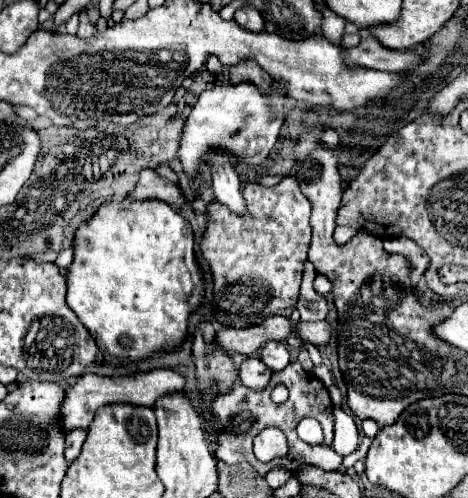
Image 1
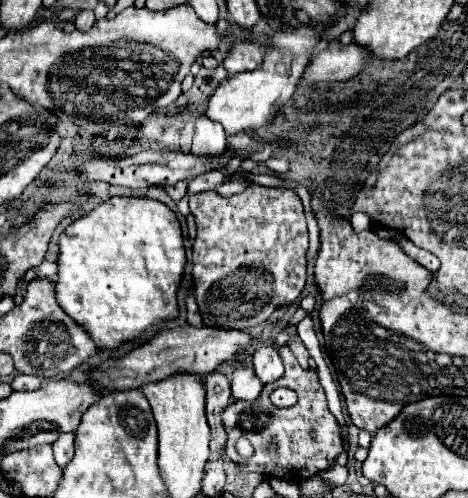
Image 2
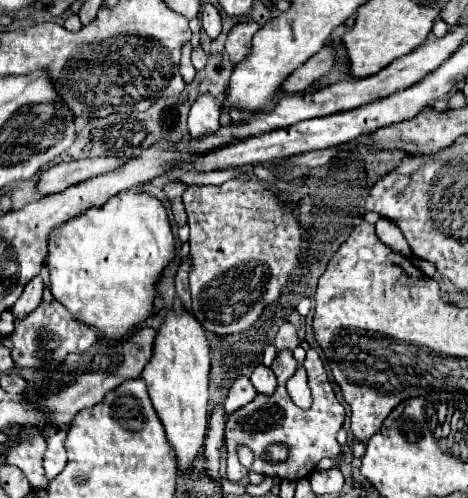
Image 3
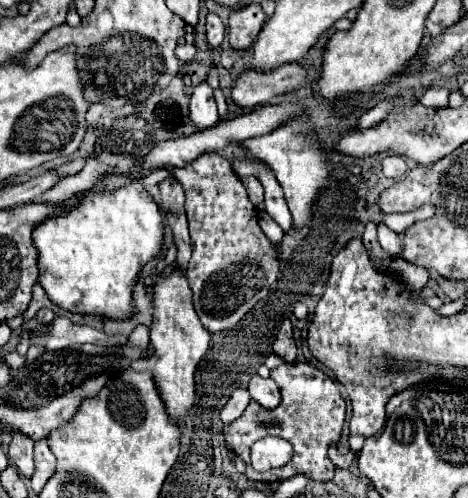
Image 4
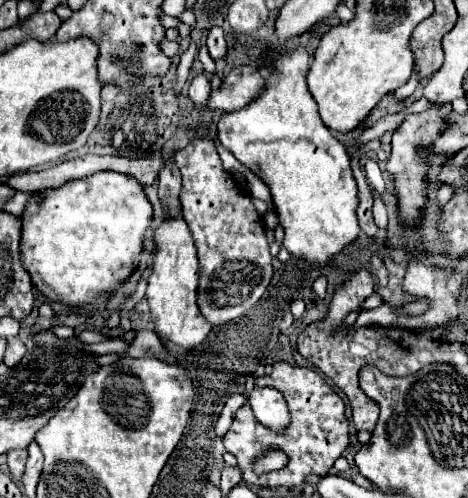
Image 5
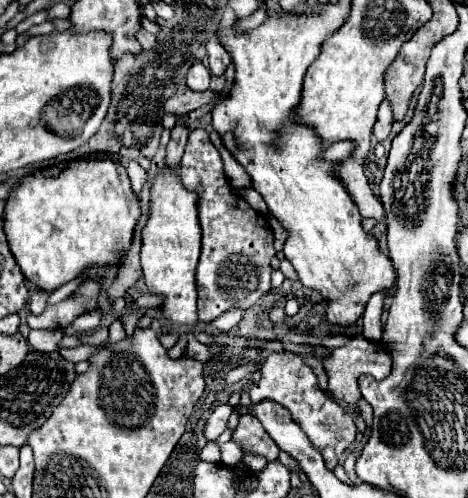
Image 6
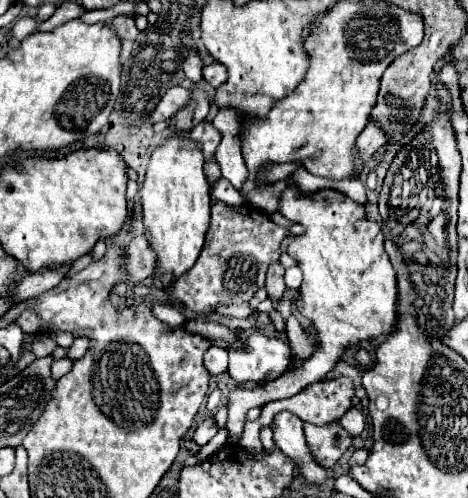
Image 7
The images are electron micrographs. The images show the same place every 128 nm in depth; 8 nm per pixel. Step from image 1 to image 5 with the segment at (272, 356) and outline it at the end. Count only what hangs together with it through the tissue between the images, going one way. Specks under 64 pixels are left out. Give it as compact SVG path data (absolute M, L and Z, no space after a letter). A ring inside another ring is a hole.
M254 388L252 396L248 398L248 404L256 420L272 432L280 434L284 432L284 428L290 426L290 412L286 400L274 388Z

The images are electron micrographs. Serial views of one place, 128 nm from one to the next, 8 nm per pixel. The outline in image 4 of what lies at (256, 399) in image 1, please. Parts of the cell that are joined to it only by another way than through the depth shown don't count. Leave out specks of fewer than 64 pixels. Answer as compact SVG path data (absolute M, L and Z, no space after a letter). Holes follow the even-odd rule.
M302 362L302 364L282 364L270 372L282 392L280 408L272 412L264 412L256 402L250 402L248 408L242 412L238 420L224 426L224 438L228 446L246 462L246 478L256 482L280 482L292 478L294 474L306 474L310 480L332 480L334 464L328 458L328 448L332 442L338 442L342 436L344 426L344 412L346 404L338 390L338 386L318 368ZM264 436L280 436L294 446L292 460L276 470L270 472L256 472L250 466L250 446L252 442Z

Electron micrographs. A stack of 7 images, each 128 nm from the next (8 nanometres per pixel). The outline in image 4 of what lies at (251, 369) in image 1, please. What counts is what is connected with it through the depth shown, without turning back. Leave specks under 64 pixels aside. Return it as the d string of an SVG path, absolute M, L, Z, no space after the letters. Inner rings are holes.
M244 388L234 390L232 398L228 400L228 404L226 404L226 406L222 408L222 412L220 412L220 420L222 420L224 424L234 422L236 418L240 418L240 414L242 414L242 412L244 412L244 408L248 406L248 402L250 402L248 390L244 390Z

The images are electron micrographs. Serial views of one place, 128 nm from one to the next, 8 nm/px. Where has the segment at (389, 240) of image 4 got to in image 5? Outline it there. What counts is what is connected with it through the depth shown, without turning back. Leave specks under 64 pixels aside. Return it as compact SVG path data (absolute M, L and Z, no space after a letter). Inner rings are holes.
M374 194L374 220L376 220L376 226L386 230L388 226L388 218L386 218L386 206L382 202L382 198L378 198L378 194Z

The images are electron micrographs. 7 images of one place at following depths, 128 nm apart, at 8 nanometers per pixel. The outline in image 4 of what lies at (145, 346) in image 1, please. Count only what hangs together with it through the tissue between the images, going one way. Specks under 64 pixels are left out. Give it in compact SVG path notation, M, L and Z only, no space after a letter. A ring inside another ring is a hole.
M132 184L110 192L102 186L94 186L92 190L80 192L78 204L70 212L56 214L34 228L32 242L38 250L38 282L48 298L62 310L76 314L102 314L114 320L130 318L134 308L132 288L136 286L136 278L140 278L142 266L160 254L162 232L162 214L148 192L136 190Z

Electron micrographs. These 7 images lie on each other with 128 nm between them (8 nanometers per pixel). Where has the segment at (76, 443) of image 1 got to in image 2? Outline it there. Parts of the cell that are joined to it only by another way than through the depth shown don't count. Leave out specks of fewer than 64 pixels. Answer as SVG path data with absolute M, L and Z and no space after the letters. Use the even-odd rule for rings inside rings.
M62 434L54 444L54 460L60 468L64 468L74 456L74 434Z

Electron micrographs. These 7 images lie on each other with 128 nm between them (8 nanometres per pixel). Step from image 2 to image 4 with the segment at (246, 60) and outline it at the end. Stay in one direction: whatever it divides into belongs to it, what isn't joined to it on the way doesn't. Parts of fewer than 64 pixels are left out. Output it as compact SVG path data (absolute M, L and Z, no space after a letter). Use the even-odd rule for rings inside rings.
M248 4L240 10L234 10L230 14L230 28L228 28L230 46L234 50L248 48L260 34L264 22L266 22L266 14L260 4Z

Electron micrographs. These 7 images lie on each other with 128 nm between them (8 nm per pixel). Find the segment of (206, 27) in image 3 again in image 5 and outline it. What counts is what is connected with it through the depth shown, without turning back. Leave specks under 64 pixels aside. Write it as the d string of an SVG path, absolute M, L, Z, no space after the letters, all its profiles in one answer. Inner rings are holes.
M214 26L208 36L206 36L206 46L208 46L208 54L212 56L212 60L220 60L226 56L228 46L226 46L226 38L224 38L224 30Z

